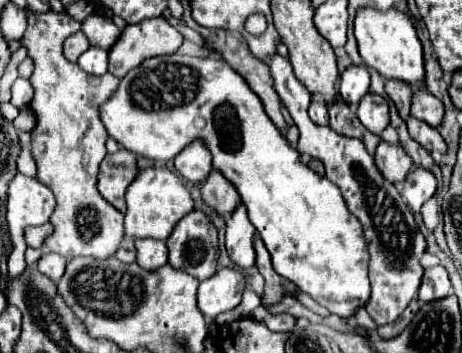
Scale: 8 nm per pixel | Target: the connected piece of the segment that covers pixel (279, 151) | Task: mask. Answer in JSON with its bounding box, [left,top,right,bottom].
[100,53,370,319]

